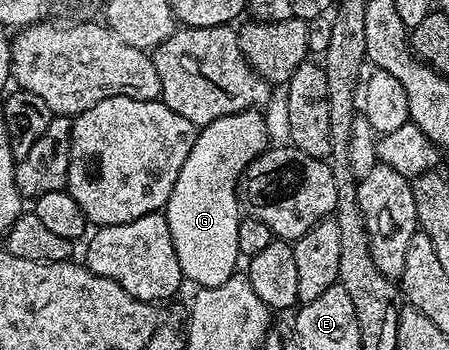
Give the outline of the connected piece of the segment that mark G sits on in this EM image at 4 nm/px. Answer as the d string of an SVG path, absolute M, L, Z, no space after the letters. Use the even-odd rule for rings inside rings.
M259 110L239 111L226 117L218 117L210 125L199 128L194 149L186 157L186 165L174 181L174 189L168 198L166 214L170 225L170 237L174 241L174 253L178 253L178 265L185 280L196 283L197 288L222 285L231 275L237 274L236 262L242 259L238 249L238 225L242 218L242 203L238 198L238 184L248 166L269 146L268 127Z

